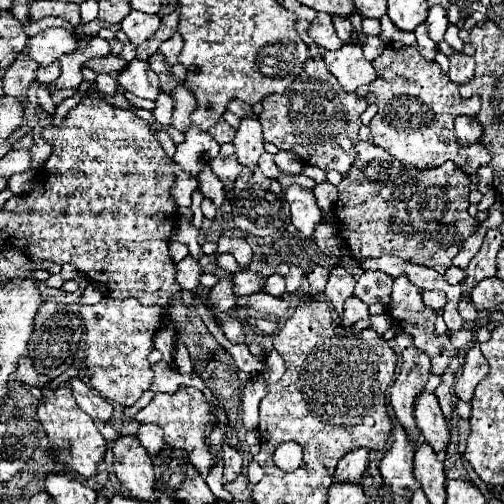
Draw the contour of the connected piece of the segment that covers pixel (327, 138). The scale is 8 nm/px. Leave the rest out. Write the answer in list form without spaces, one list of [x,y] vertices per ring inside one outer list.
[[[321,57],[309,59],[299,77],[281,95],[269,95],[261,101],[263,111],[259,121],[263,125],[263,139],[277,145],[283,151],[291,151],[301,157],[303,163],[317,165],[323,171],[335,169],[347,175],[355,151],[353,143],[361,127],[361,113],[369,107],[365,99],[355,93],[343,91],[337,79],[329,73]]]

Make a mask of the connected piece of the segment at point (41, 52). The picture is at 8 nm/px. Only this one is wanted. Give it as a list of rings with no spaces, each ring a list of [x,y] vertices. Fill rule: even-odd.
[[[45,29],[27,41],[27,53],[41,67],[51,65],[61,55],[71,53],[77,47],[77,39],[65,29]]]

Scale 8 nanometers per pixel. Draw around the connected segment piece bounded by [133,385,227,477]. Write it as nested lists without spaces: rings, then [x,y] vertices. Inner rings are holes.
[[[179,387],[175,393],[155,393],[151,403],[143,407],[135,417],[137,423],[155,423],[165,431],[165,443],[175,449],[185,449],[191,465],[205,477],[217,465],[221,447],[227,443],[227,425],[223,425],[217,417],[217,413],[211,409],[211,403],[205,399],[205,395],[195,387]],[[207,427],[211,427],[209,437],[205,435]]]

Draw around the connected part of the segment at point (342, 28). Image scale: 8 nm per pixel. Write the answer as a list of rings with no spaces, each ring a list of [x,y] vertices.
[[[333,17],[333,25],[337,29],[337,35],[343,43],[349,43],[349,33],[353,31],[353,25],[347,17]]]

